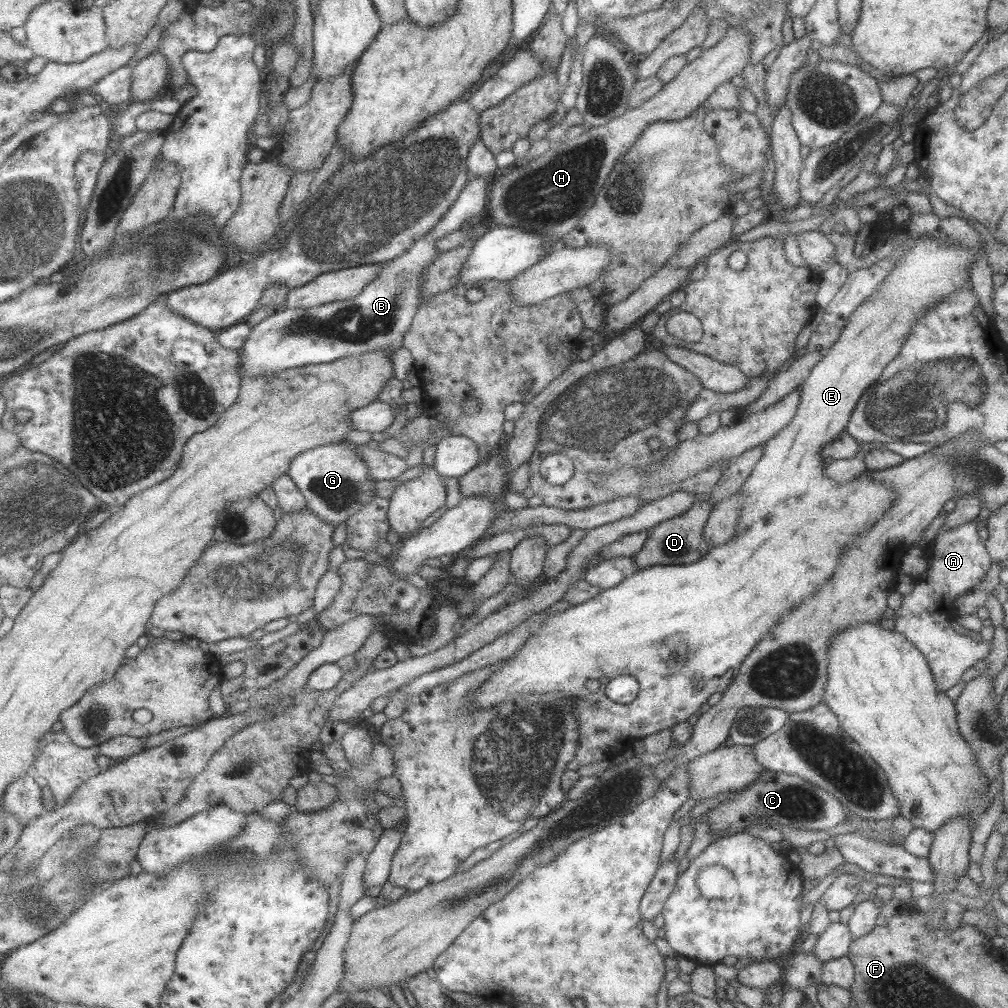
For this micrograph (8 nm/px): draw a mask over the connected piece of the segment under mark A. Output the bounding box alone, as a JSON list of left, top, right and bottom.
[892,521,992,691]

